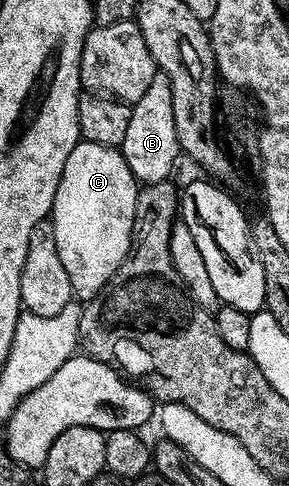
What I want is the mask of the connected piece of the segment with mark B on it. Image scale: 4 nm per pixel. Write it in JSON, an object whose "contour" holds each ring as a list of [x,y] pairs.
{"contour":[[[156,73],[154,80],[150,80],[150,88],[146,88],[146,93],[138,96],[131,107],[130,125],[118,149],[137,183],[167,182],[173,177],[171,174],[176,166],[176,157],[182,154],[178,128],[174,128],[174,96],[170,92],[170,80],[166,75]]]}

